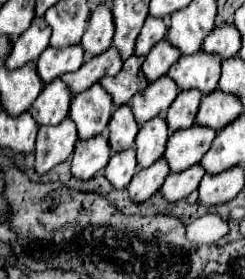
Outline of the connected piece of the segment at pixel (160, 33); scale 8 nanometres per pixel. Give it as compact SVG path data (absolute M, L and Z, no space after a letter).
M148 17L138 39L136 39L136 51L134 55L148 55L152 45L156 45L156 41L162 41L166 37L166 25L162 19L156 17Z

